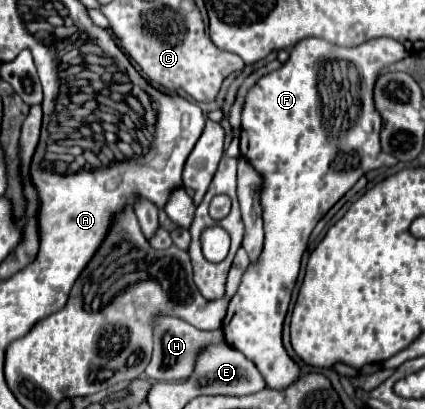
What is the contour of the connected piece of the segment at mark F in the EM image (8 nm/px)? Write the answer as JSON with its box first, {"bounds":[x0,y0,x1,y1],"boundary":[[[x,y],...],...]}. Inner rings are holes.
{"bounds":[223,37,409,391],"boundary":[[[311,37],[299,41],[291,51],[289,61],[281,69],[259,79],[247,93],[241,115],[241,155],[253,165],[263,181],[261,211],[265,225],[265,247],[259,261],[249,265],[237,293],[231,297],[223,331],[229,347],[251,359],[271,389],[279,391],[293,385],[301,377],[299,365],[287,355],[281,343],[281,329],[291,301],[291,291],[299,275],[301,257],[307,249],[307,239],[313,227],[359,181],[361,175],[397,163],[397,159],[385,155],[379,145],[381,115],[373,107],[373,87],[385,67],[405,59],[407,55],[409,51],[399,41],[387,37],[371,39],[349,49]]]}

